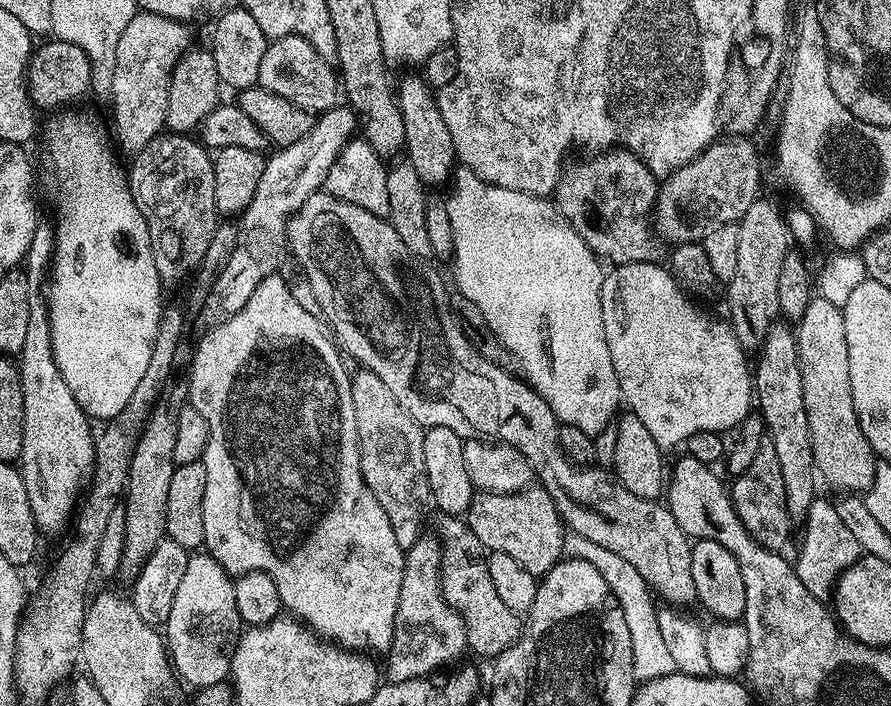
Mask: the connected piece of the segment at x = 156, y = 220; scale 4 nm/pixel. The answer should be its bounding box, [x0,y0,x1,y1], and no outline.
[126,134,218,281]

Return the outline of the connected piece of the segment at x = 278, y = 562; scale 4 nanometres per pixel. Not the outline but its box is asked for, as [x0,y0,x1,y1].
[186,274,406,653]

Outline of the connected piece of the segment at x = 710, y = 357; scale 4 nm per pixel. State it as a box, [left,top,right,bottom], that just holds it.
[600,262,754,450]

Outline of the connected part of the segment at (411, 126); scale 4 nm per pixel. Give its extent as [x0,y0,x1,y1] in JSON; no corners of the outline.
[395,74,454,186]

